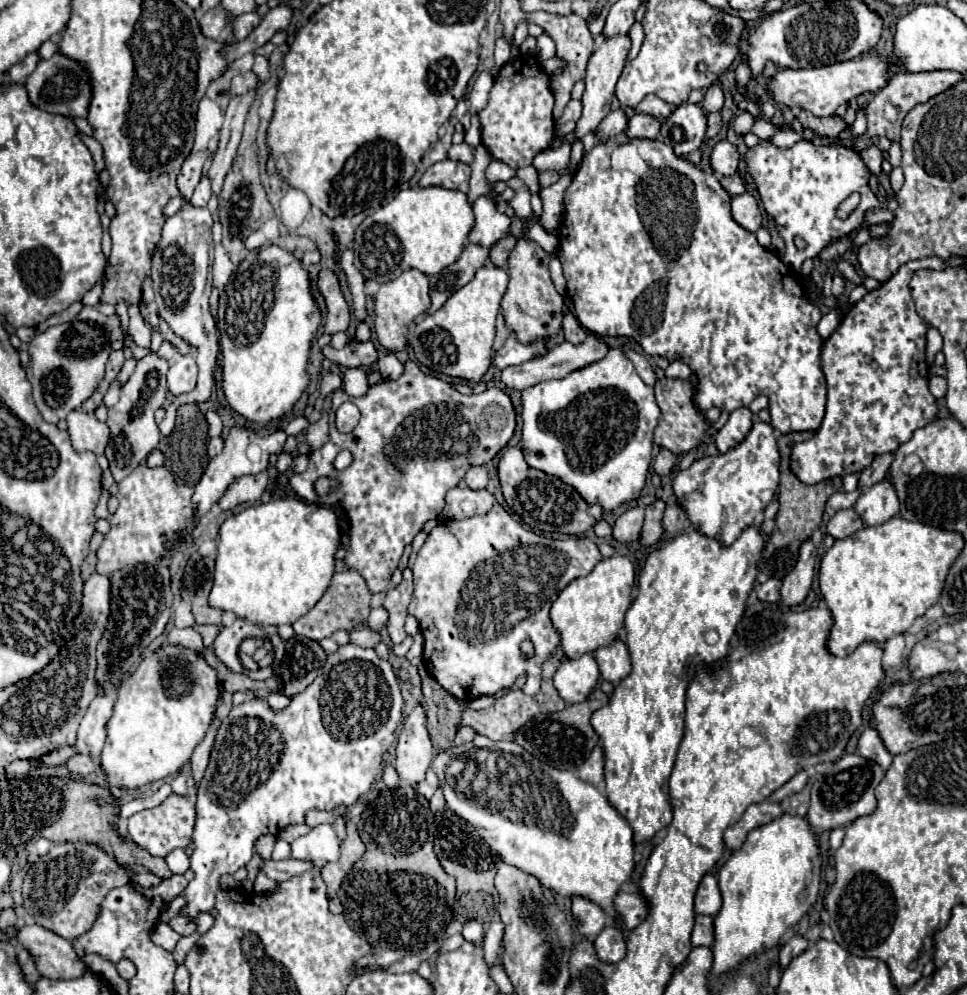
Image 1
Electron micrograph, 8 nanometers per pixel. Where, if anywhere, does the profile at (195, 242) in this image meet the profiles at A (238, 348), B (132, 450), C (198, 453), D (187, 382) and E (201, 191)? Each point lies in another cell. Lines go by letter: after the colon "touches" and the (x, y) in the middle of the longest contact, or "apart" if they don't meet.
A: touches (219, 342)
B: touches (159, 430)
C: touches (176, 417)
D: touches (196, 380)
E: touches (195, 206)

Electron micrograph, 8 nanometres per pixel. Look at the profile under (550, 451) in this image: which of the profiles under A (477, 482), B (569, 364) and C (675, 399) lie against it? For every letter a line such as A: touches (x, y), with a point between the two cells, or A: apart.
A: apart
B: touches (569, 374)
C: touches (660, 413)

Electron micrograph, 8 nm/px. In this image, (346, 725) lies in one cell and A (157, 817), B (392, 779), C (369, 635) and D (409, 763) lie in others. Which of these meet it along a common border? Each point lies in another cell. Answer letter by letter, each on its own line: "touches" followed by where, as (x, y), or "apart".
A: touches (195, 817)
B: touches (381, 772)
C: touches (361, 647)
D: touches (397, 733)

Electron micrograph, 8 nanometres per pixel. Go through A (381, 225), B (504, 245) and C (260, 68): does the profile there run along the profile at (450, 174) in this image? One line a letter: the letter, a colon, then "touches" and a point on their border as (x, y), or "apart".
A: touches (444, 188)
B: apart
C: apart

